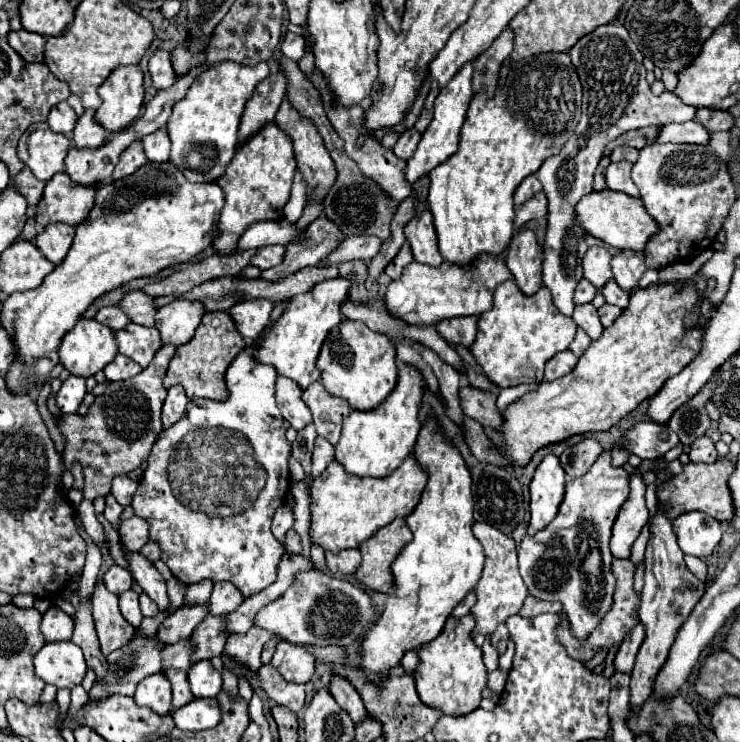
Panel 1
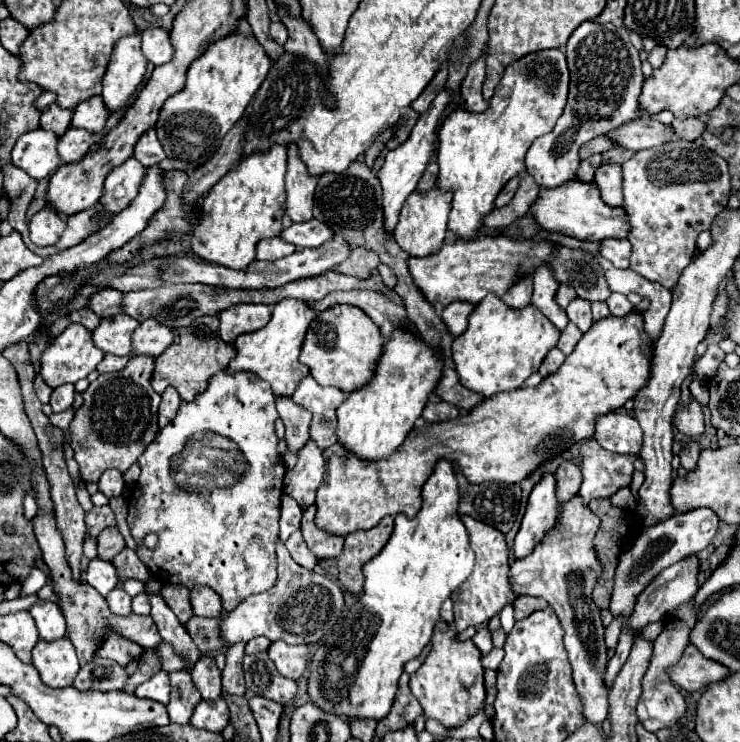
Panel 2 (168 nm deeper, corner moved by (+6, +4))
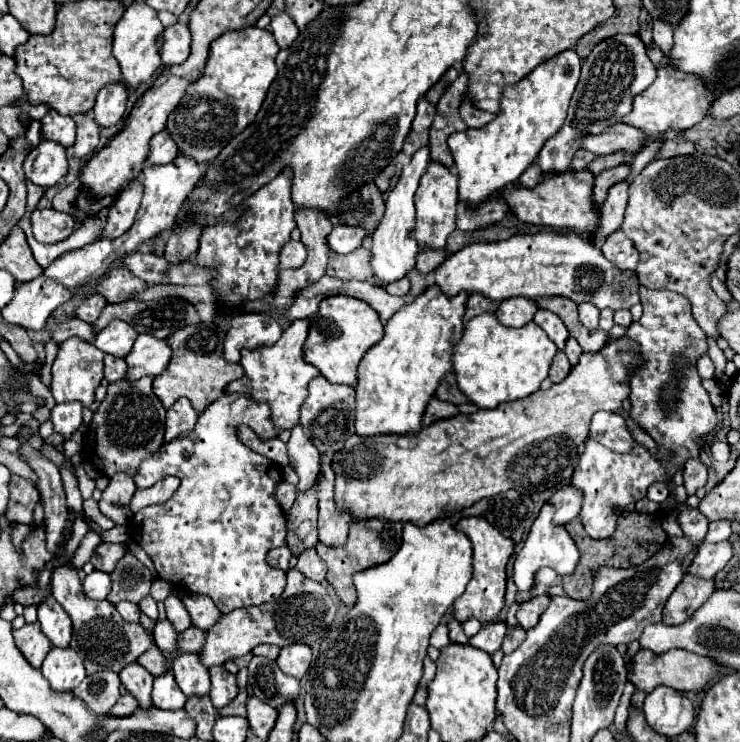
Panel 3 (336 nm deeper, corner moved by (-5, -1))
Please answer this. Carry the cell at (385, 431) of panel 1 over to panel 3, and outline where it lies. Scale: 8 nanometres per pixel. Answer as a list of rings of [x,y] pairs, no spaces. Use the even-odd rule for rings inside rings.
[[[430,286],[428,292],[420,294],[412,304],[406,304],[398,310],[388,322],[384,322],[384,338],[366,352],[358,366],[358,382],[356,382],[356,434],[370,438],[380,434],[406,434],[420,432],[420,422],[424,416],[424,408],[428,400],[436,396],[436,388],[444,380],[444,376],[452,370],[452,354],[456,344],[460,342],[468,292],[460,292],[460,296],[448,298],[440,292],[438,286]]]

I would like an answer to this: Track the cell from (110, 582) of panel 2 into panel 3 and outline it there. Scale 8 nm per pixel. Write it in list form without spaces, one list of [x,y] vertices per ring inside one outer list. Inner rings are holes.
[[[94,570],[92,574],[88,574],[84,578],[84,592],[86,592],[86,596],[90,596],[94,600],[106,600],[110,590],[112,590],[112,580],[110,580],[110,574],[106,574],[106,572]]]

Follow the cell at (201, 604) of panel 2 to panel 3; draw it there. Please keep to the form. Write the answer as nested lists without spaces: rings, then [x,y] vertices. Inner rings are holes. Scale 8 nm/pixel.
[[[186,594],[184,598],[184,606],[192,616],[192,624],[208,630],[212,628],[212,622],[220,620],[222,612],[216,608],[216,602],[210,600],[210,596],[200,596],[200,594]]]

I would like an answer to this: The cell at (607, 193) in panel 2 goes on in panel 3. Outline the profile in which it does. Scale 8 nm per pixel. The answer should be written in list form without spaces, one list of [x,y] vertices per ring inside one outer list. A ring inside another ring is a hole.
[[[618,182],[616,186],[612,186],[608,190],[608,196],[604,200],[604,204],[600,206],[602,218],[600,218],[600,226],[594,232],[594,244],[600,248],[606,240],[606,236],[610,236],[612,232],[616,232],[624,220],[624,210],[628,204],[628,182]]]

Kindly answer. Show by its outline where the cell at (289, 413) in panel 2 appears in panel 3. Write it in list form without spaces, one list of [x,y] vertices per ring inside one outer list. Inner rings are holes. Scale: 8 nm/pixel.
[[[300,424],[292,428],[292,436],[288,440],[288,456],[290,456],[290,466],[300,476],[300,482],[296,486],[298,492],[310,488],[320,472],[320,452],[308,440],[308,436],[304,436]]]

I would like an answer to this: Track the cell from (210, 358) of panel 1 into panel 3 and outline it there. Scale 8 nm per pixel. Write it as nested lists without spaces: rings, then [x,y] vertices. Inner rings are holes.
[[[198,322],[194,326],[176,330],[168,338],[168,344],[172,346],[172,360],[168,368],[154,380],[154,392],[162,400],[164,408],[170,408],[178,398],[186,396],[192,402],[194,410],[202,412],[210,402],[214,402],[224,394],[226,386],[232,380],[238,380],[242,376],[240,364],[228,364],[224,360],[224,352],[222,352],[224,336],[226,332],[220,330],[218,326]]]

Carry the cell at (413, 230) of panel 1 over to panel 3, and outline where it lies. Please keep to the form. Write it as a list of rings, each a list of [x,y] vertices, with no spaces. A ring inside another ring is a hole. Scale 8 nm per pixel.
[[[430,162],[426,174],[420,180],[416,192],[416,226],[412,228],[412,238],[418,246],[444,248],[448,236],[456,228],[456,206],[458,206],[458,176],[454,176],[448,168]]]

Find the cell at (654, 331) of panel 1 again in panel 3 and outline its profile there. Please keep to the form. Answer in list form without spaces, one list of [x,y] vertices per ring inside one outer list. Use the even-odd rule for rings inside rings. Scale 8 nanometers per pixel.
[[[626,336],[612,338],[600,352],[584,352],[570,374],[562,382],[552,384],[550,390],[538,390],[526,398],[504,402],[492,410],[480,408],[474,414],[458,414],[438,420],[428,428],[422,428],[418,436],[352,436],[332,460],[332,470],[336,474],[336,506],[340,510],[348,510],[352,520],[382,518],[426,526],[444,512],[452,516],[482,498],[490,498],[510,488],[532,496],[564,484],[570,480],[576,460],[588,440],[590,418],[600,410],[620,410],[624,400],[630,396],[630,376],[634,364],[638,364],[638,344],[634,350],[622,350],[620,342],[634,340],[628,340]]]

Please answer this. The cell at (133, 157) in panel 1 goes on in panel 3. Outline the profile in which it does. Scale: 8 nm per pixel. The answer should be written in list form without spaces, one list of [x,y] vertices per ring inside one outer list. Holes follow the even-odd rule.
[[[136,180],[118,194],[116,204],[112,204],[112,208],[108,210],[102,236],[120,236],[134,224],[134,216],[140,208],[140,200],[144,194],[142,188],[144,186]]]

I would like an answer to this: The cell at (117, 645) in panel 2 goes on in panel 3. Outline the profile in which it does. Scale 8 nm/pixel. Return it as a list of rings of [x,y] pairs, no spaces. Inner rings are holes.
[[[136,662],[126,664],[120,670],[120,680],[128,688],[128,692],[138,698],[140,708],[150,708],[152,706],[150,692],[152,692],[154,676],[146,668],[140,668],[140,664],[136,664]]]

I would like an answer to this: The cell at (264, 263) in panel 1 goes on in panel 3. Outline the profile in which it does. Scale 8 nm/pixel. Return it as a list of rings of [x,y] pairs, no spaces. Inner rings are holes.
[[[286,242],[280,250],[280,268],[298,268],[306,260],[306,248],[302,242]]]

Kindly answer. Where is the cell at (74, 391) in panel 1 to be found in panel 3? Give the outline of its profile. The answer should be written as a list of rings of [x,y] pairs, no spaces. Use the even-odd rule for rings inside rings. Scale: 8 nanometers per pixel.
[[[64,402],[52,408],[52,424],[54,432],[60,432],[64,438],[70,438],[82,424],[82,404]]]

